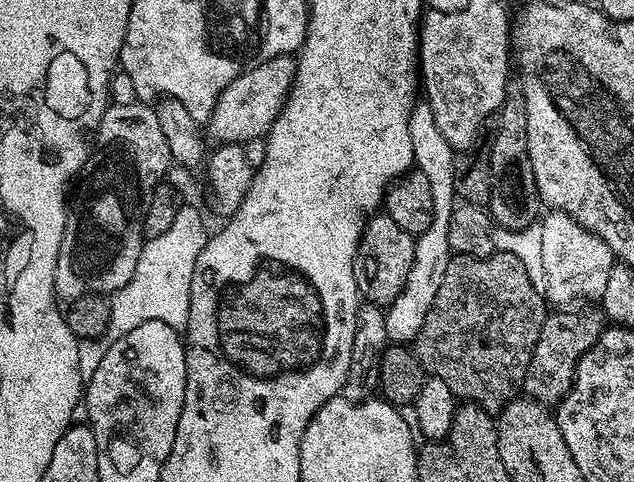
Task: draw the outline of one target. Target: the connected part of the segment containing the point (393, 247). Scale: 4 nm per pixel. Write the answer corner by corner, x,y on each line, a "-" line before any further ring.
374,215
367,220
354,256
354,278
359,294
369,304
386,307
402,294
414,262
414,243
411,233
404,231
404,227
396,227
390,217

